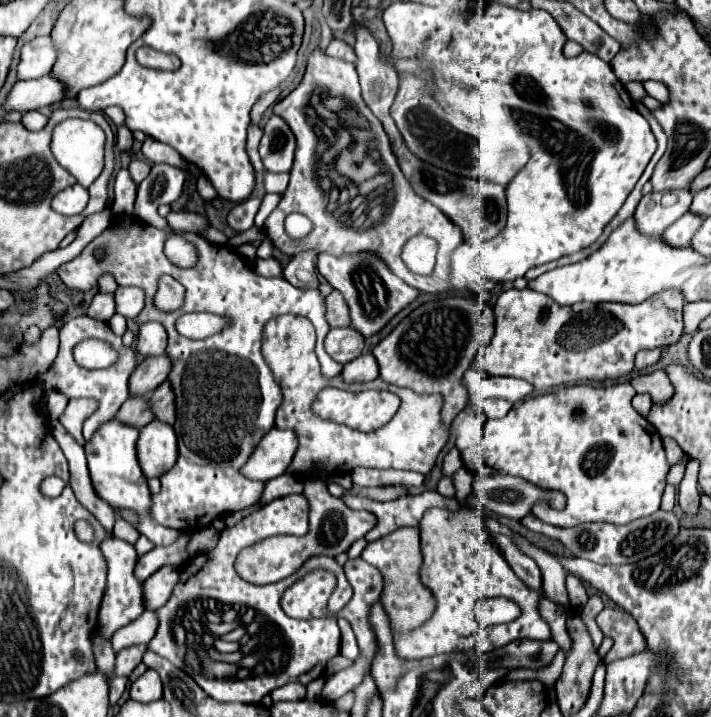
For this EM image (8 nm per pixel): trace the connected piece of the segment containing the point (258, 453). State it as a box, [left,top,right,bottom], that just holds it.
[242,426,298,482]

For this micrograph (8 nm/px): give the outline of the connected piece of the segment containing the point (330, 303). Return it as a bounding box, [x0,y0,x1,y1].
[326,290,352,328]

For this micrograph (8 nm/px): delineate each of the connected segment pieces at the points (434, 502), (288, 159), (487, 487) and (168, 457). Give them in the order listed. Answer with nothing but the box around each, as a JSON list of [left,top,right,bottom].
[[342,491,460,540],[260,116,296,172],[474,476,566,520],[138,420,178,478]]

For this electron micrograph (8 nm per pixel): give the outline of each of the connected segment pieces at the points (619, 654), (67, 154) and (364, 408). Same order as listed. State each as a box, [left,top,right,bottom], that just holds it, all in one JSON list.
[[596,608,646,664],[52,120,104,186],[312,390,400,432]]

